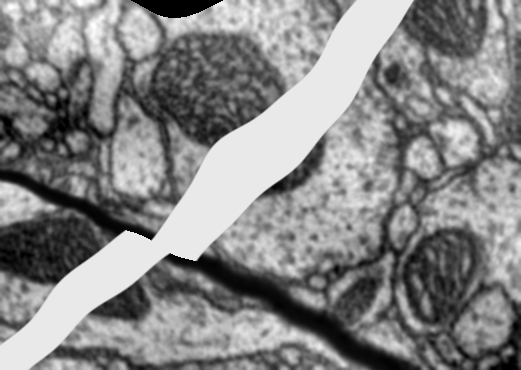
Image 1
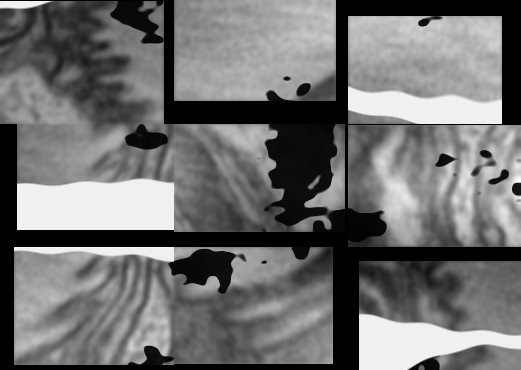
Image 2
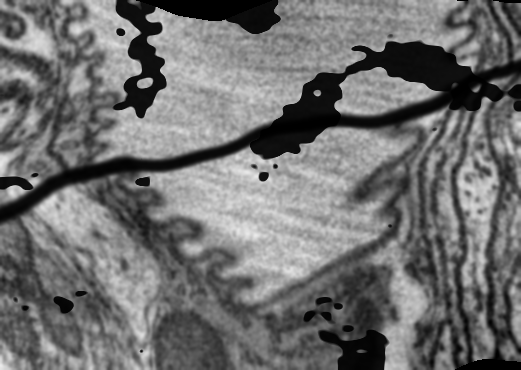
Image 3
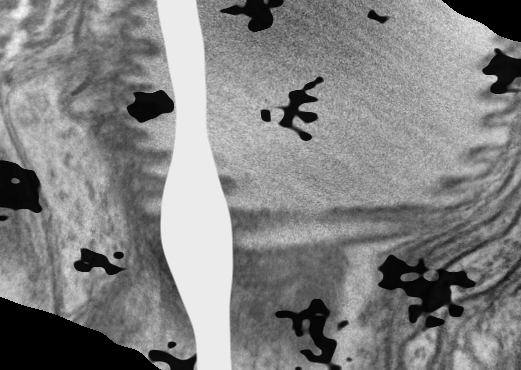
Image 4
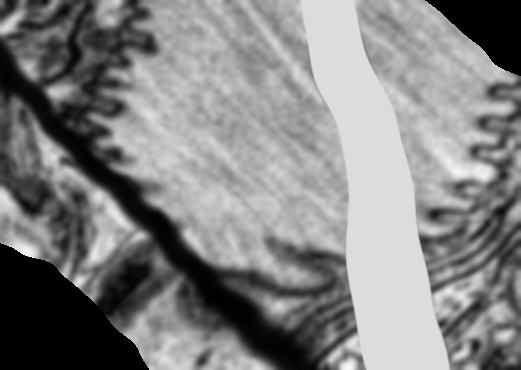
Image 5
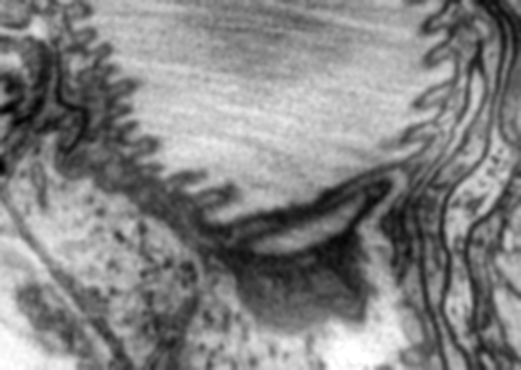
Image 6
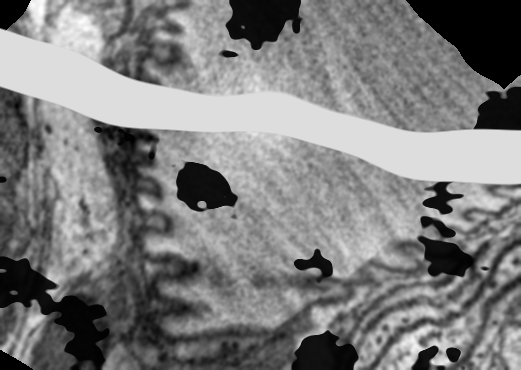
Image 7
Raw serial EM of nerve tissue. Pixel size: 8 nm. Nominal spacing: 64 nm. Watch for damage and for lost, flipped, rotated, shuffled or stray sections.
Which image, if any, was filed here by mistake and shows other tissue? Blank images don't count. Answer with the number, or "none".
1

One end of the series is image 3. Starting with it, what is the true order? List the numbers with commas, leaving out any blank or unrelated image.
3, 7, 2, 5, 4, 6

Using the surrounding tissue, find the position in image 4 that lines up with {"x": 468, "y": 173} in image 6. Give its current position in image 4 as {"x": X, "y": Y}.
{"x": 481, "y": 248}

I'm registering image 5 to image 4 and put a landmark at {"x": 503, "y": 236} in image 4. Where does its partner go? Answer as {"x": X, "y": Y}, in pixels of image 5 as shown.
{"x": 464, "y": 280}

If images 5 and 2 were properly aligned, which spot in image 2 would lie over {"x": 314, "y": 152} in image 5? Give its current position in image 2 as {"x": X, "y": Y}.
{"x": 486, "y": 63}

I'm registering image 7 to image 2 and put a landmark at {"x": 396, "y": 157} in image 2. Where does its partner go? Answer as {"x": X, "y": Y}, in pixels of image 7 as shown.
{"x": 331, "y": 320}

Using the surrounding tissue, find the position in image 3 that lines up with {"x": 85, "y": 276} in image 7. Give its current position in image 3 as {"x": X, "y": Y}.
{"x": 161, "y": 305}

